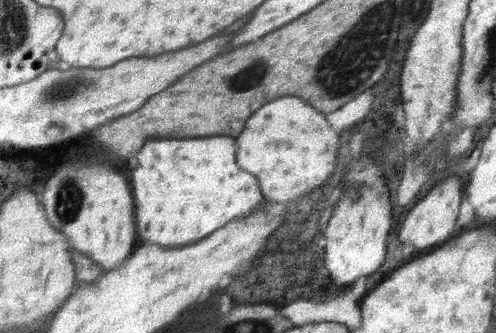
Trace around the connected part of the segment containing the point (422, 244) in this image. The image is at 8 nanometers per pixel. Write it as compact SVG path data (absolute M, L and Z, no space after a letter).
M448 177L439 181L432 190L430 190L424 199L419 200L411 211L407 214L402 228L400 228L400 242L404 244L410 243L414 247L414 252L418 250L420 254L440 246L448 241L452 236L452 228L456 224L458 218L458 210L460 210L460 194L462 194L462 184L458 177Z

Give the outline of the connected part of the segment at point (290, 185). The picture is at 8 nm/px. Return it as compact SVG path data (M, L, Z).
M286 95L252 114L248 130L236 138L236 142L240 142L240 158L236 158L236 162L264 182L261 191L275 205L283 206L287 200L312 192L312 188L320 186L332 174L336 166L338 132L332 130L324 114L302 98Z

